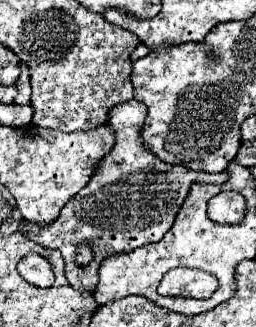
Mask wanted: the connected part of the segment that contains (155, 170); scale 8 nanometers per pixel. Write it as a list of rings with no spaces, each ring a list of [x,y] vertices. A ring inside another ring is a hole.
[[[139,100],[117,104],[117,108],[109,112],[107,120],[115,130],[115,144],[109,154],[101,158],[101,164],[97,164],[97,172],[91,176],[89,184],[77,196],[73,196],[65,208],[61,208],[61,216],[57,216],[53,224],[43,226],[21,220],[21,228],[25,228],[25,236],[29,236],[29,240],[47,248],[61,250],[67,264],[65,276],[73,288],[95,290],[97,268],[105,256],[113,252],[131,252],[143,244],[159,242],[171,228],[175,214],[179,212],[179,206],[193,182],[221,184],[227,178],[225,174],[207,174],[189,170],[185,166],[171,166],[155,158],[141,144],[141,126],[145,116],[147,108]],[[85,242],[93,246],[93,260],[87,266],[79,266],[73,262],[73,258],[79,244]]]

